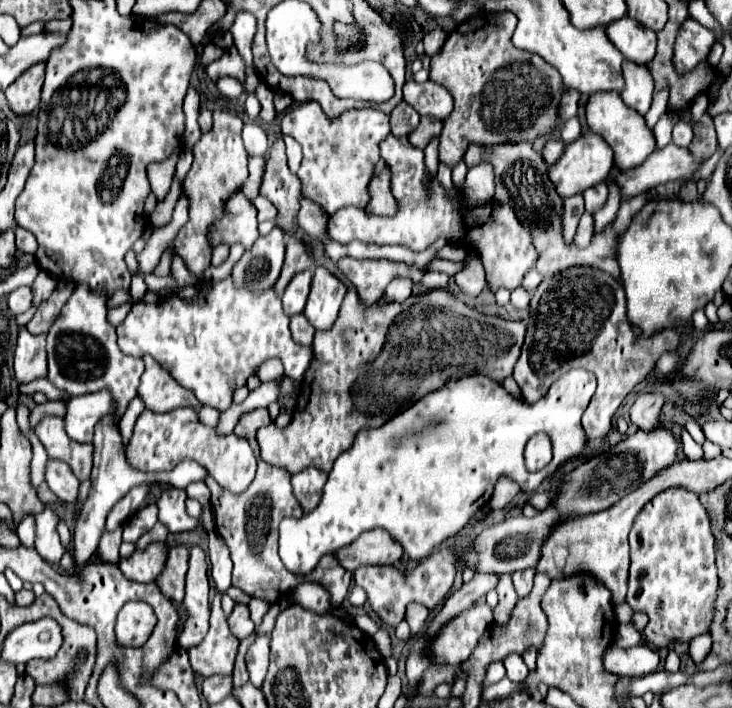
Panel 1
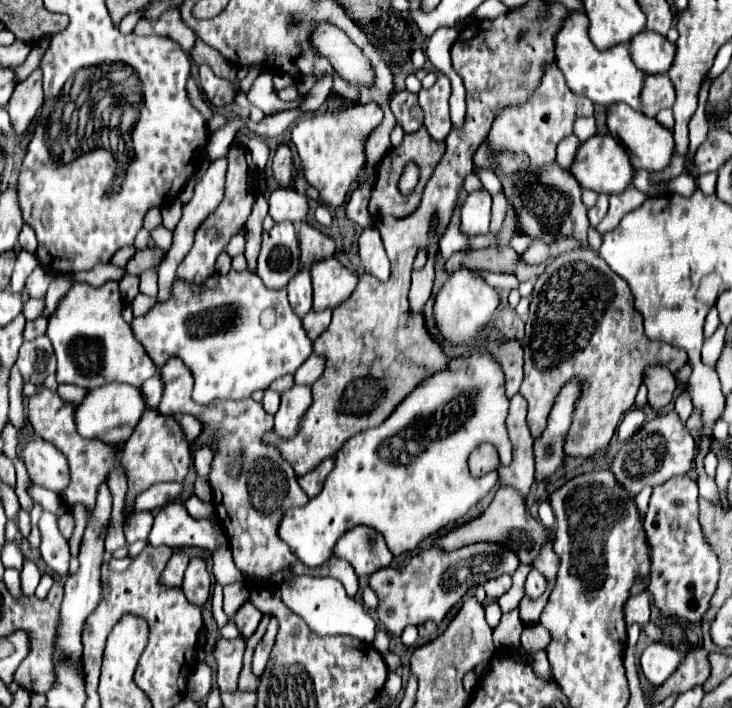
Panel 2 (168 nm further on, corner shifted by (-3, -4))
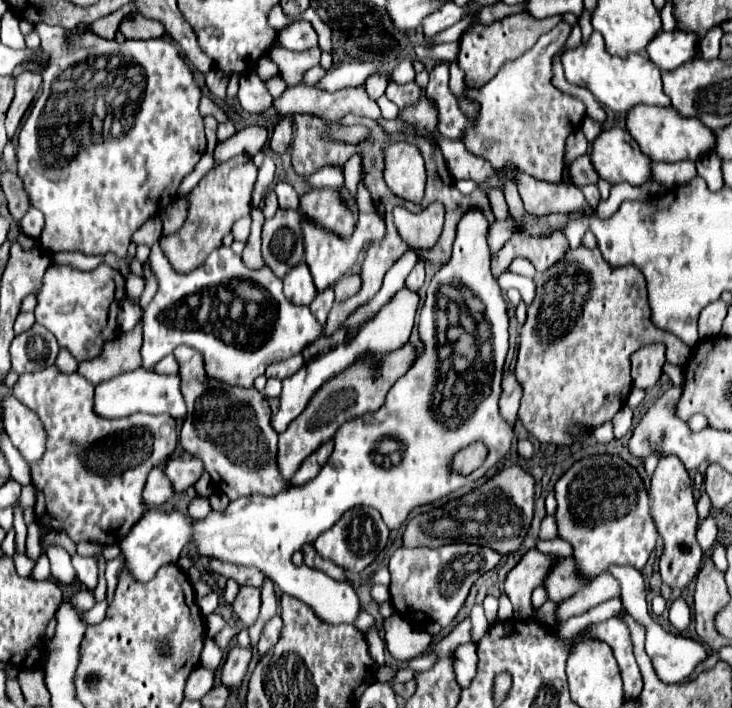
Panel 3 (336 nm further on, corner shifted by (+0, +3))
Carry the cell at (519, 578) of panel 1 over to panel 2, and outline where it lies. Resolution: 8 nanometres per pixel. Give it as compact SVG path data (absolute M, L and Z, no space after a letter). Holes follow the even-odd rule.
M533 567L529 577L527 577L527 583L525 583L525 595L531 599L531 597L541 597L543 591L545 591L545 577Z

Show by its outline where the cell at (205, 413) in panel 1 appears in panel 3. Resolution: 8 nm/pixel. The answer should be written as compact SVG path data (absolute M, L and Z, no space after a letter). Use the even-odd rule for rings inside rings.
M138 368L134 372L126 372L112 380L100 382L96 386L94 410L106 418L122 418L122 416L130 416L136 412L146 412L146 414L166 412L174 418L184 418L186 408L184 408L184 396L180 392L180 374L168 376L168 374L156 374L154 370Z

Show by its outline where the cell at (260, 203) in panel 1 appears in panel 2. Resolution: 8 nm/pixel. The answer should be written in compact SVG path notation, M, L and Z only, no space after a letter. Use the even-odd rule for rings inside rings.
M275 189L267 197L269 201L269 215L275 223L281 221L291 221L291 223L301 223L307 219L307 199L293 189Z

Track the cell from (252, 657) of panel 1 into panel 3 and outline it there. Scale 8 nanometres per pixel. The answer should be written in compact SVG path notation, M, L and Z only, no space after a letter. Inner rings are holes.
M276 614L276 616L272 616L272 618L266 622L266 626L262 628L260 642L258 642L258 646L256 646L260 656L264 656L264 654L278 642L278 638L280 638L280 630L282 630L282 618Z

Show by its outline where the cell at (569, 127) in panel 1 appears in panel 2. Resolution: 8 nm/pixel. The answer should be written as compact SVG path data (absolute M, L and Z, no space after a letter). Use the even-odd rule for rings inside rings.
M581 117L573 125L573 133L577 135L579 141L585 141L595 135L595 119L593 117Z

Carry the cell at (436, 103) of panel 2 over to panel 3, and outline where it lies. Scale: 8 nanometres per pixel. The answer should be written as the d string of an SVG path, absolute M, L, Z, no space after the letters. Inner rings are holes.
M560 22L548 34L540 36L540 40L520 58L506 62L488 84L484 84L480 89L467 87L466 97L480 105L476 118L466 116L458 106L458 98L450 92L448 64L436 64L430 72L430 84L426 88L426 94L438 104L440 134L452 140L460 140L466 150L476 156L490 158L488 162L494 168L510 162L536 180L560 184L564 170L566 138L580 128L582 118L586 116L586 106L582 104L582 100L562 94L550 82L552 56L564 46L570 30L570 24Z

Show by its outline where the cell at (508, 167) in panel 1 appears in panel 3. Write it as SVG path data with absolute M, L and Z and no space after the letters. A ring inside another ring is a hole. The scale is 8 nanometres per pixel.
M584 154L584 156L580 156L578 160L574 160L574 162L570 164L570 176L572 176L574 186L578 186L578 188L600 180L598 172L596 172L594 166L592 166L590 154Z

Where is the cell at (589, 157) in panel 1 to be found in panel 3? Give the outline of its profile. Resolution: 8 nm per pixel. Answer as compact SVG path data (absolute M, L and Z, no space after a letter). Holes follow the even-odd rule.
M624 128L602 130L592 144L592 164L602 180L610 184L628 182L642 186L652 178L652 160L642 154L636 140Z

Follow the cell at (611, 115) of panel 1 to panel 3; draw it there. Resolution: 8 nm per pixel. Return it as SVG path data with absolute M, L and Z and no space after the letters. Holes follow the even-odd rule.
M638 106L628 112L628 130L642 152L646 152L654 162L680 162L696 160L702 154L708 154L716 146L716 134L696 118L682 118L674 108L662 106Z

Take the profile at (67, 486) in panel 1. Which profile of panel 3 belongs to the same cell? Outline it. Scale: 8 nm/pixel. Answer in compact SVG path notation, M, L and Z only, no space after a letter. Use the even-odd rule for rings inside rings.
M14 396L2 398L2 422L12 444L20 450L24 460L34 462L42 458L46 444L46 430L38 422L36 412L26 408Z

